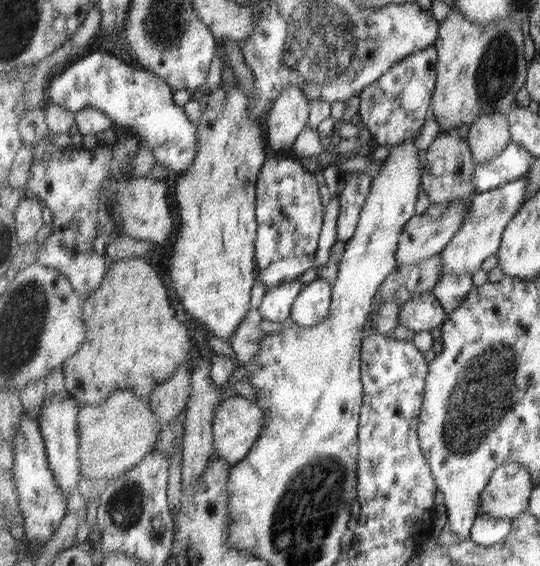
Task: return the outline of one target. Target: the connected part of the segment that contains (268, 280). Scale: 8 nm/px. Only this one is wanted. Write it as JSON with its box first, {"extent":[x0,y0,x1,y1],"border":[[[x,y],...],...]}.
{"extent":[256,154,325,287],"border":[[[276,154],[261,170],[256,187],[256,218],[259,221],[256,239],[256,267],[259,280],[267,287],[299,280],[315,265],[319,233],[323,229],[325,205],[319,195],[319,181],[292,154]]]}

